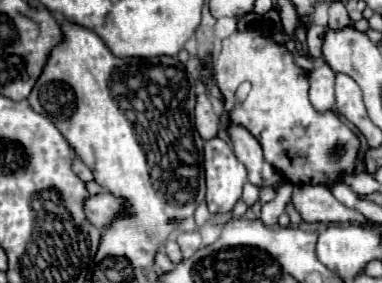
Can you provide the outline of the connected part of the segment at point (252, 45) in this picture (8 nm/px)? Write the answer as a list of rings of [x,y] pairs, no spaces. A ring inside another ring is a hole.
[[[266,27],[234,31],[226,37],[214,69],[214,79],[224,95],[224,109],[230,123],[246,127],[258,139],[266,161],[272,163],[286,181],[294,185],[330,185],[338,181],[340,173],[352,173],[360,147],[356,135],[334,111],[318,113],[312,107],[306,71],[294,63],[286,47],[270,39]],[[244,81],[248,81],[252,89],[246,101],[238,103],[234,91]]]

